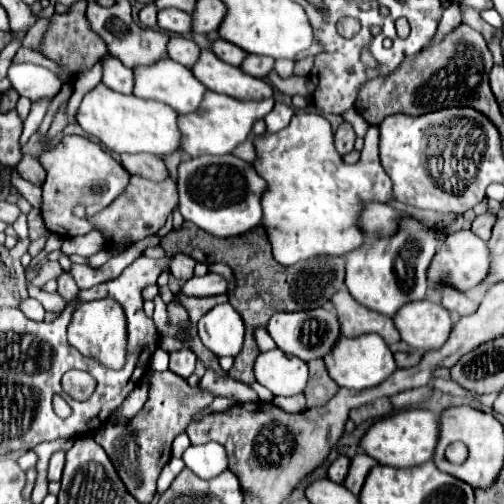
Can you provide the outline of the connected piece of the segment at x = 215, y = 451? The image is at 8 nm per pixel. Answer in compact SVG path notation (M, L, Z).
M210 441L204 445L190 445L184 451L182 459L186 467L192 469L202 479L212 479L228 469L226 449L216 441Z

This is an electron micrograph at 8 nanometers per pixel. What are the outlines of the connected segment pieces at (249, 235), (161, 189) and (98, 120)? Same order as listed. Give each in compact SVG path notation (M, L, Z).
M184 221L180 229L170 231L166 237L162 237L160 247L168 253L186 253L194 257L200 263L226 263L234 269L238 287L230 295L232 307L242 315L246 323L246 337L244 337L244 347L240 355L236 355L232 369L228 375L240 383L252 383L254 381L254 361L258 357L258 347L252 337L252 329L258 325L266 325L268 319L276 311L308 311L322 307L342 285L344 285L344 257L318 257L318 259L308 259L302 263L296 263L292 267L284 267L274 261L272 249L268 235L262 227L256 227L252 231L246 231L244 235L238 235L236 239L216 239L202 231L200 227Z
M136 175L130 177L130 183L108 209L100 211L96 219L92 219L92 225L106 237L106 245L112 247L112 243L130 241L136 243L148 235L158 233L158 229L166 223L166 217L178 207L178 191L172 177L164 179L164 183L152 183L150 179L140 179Z
M98 83L94 89L90 89L76 111L78 125L86 133L98 137L110 151L116 153L148 151L158 157L172 153L174 149L180 147L180 131L176 125L176 117L178 113L164 103L156 103L152 99L140 99L136 95L116 93L104 87L104 83Z

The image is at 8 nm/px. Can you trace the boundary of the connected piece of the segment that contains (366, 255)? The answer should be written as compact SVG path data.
M402 217L392 237L366 241L358 251L346 255L346 287L350 295L364 307L392 317L402 305L420 301L426 295L426 269L432 261L438 235L446 231L446 223L428 223L416 217Z

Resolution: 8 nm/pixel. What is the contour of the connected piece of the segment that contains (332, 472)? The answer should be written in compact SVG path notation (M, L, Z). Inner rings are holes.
M340 455L336 461L330 463L330 467L328 467L328 479L332 479L334 483L342 483L344 477L346 477L346 473L348 473L348 465L350 465L350 459L344 457L344 455Z

